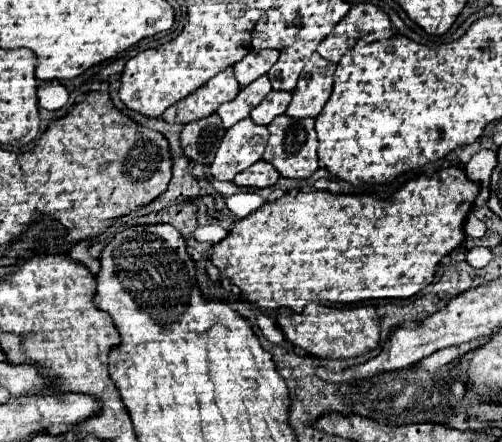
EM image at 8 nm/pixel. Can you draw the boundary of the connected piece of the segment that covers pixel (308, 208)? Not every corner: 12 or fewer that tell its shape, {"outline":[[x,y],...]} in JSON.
{"outline":[[480,182],[284,194],[212,250],[266,310],[410,298]]}

